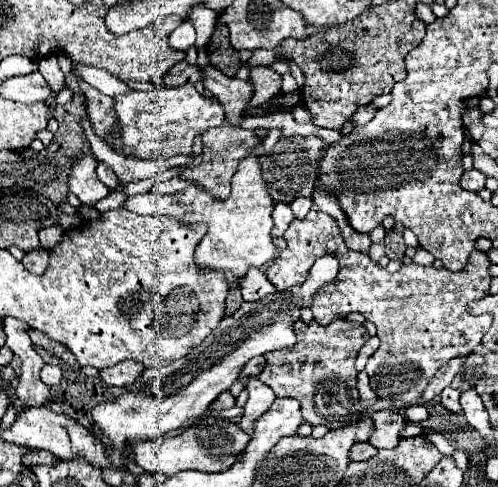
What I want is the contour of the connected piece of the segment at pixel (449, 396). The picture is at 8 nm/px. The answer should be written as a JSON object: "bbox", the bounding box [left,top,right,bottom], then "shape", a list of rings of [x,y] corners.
{"bbox":[440,386,462,416],"shape":[[[448,386],[448,388],[440,394],[440,404],[442,404],[446,410],[462,416],[462,408],[460,408],[460,404],[458,404],[458,398],[460,398],[460,392],[458,392],[456,388]]]}

